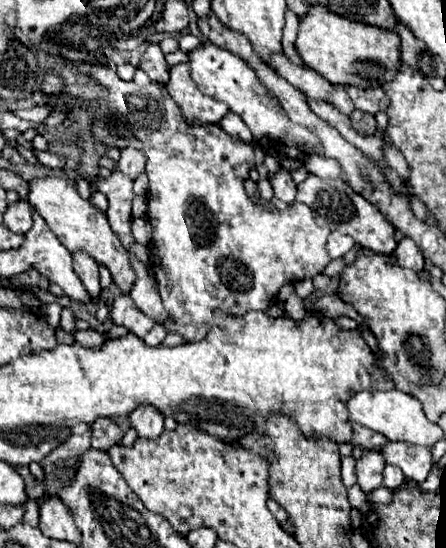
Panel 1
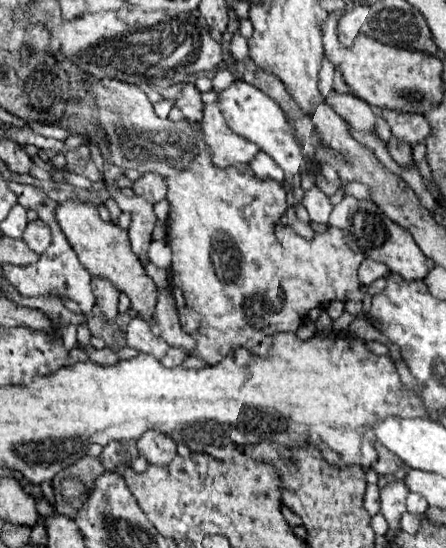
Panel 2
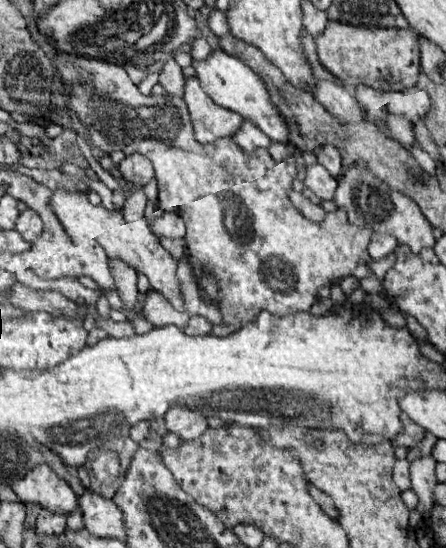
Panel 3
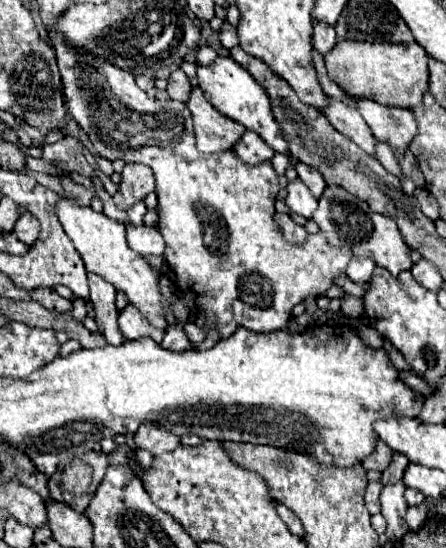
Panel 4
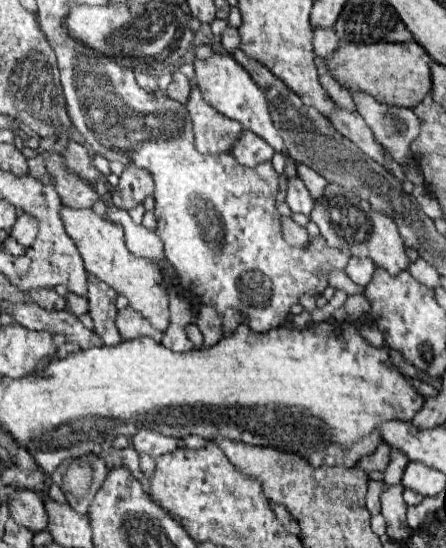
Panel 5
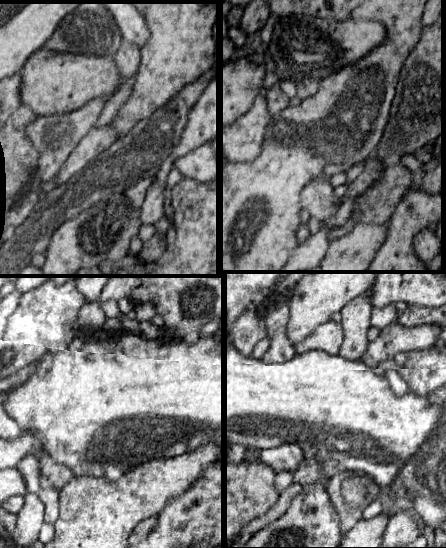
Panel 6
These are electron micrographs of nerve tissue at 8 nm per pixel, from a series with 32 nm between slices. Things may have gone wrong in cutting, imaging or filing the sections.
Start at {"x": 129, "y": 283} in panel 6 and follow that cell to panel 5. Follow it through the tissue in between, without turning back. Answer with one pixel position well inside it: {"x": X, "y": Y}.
{"x": 339, "y": 280}

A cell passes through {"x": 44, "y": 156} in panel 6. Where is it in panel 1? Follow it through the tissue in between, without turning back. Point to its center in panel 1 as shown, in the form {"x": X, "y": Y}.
{"x": 371, "y": 100}

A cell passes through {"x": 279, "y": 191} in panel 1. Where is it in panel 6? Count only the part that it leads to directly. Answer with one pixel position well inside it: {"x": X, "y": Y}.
{"x": 151, "y": 211}

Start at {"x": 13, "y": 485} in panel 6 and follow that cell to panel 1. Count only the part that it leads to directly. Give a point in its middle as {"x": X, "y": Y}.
{"x": 416, "y": 462}

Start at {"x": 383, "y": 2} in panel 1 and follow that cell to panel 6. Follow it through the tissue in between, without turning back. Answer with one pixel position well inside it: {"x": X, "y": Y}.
{"x": 89, "y": 29}

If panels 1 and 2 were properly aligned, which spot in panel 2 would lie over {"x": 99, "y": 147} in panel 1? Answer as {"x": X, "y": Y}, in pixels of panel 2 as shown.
{"x": 123, "y": 167}

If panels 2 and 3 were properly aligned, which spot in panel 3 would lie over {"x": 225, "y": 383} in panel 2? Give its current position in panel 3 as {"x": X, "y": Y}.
{"x": 250, "y": 349}

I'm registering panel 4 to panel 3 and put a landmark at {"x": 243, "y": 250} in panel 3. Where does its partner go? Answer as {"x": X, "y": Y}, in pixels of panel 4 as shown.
{"x": 222, "y": 266}

